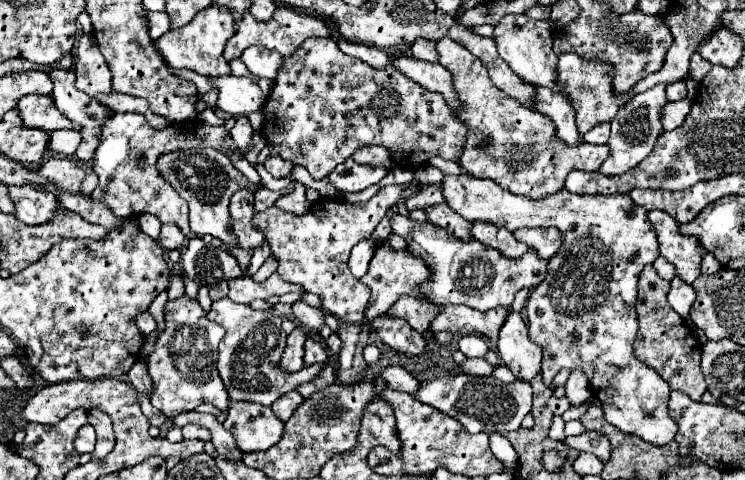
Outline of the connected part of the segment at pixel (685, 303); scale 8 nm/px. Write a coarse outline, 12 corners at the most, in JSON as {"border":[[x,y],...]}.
{"border":[[678,276],[670,282],[668,302],[686,318],[696,292]]}

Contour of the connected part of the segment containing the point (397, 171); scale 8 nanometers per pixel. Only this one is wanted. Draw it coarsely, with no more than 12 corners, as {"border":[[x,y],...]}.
{"border":[[394,168],[380,182],[388,184],[408,184],[414,180],[414,172]]}

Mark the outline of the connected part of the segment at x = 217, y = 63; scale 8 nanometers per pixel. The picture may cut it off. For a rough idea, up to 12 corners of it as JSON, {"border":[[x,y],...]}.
{"border":[[208,6],[156,46],[172,68],[230,74],[222,52],[236,32],[228,8]]}

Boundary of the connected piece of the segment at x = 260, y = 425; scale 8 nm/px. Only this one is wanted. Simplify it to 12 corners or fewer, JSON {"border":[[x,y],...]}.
{"border":[[232,402],[224,428],[246,454],[272,448],[284,422],[260,404]]}

